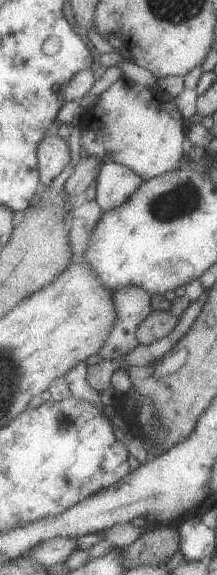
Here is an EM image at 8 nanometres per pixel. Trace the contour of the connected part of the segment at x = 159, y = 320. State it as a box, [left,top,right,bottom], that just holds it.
[139,311,181,345]

